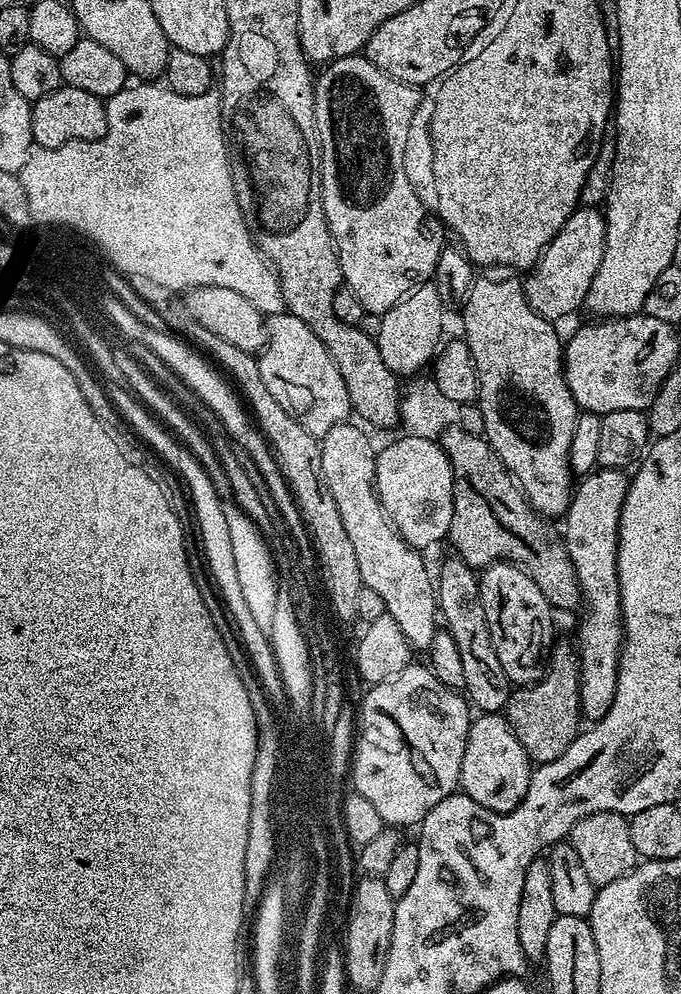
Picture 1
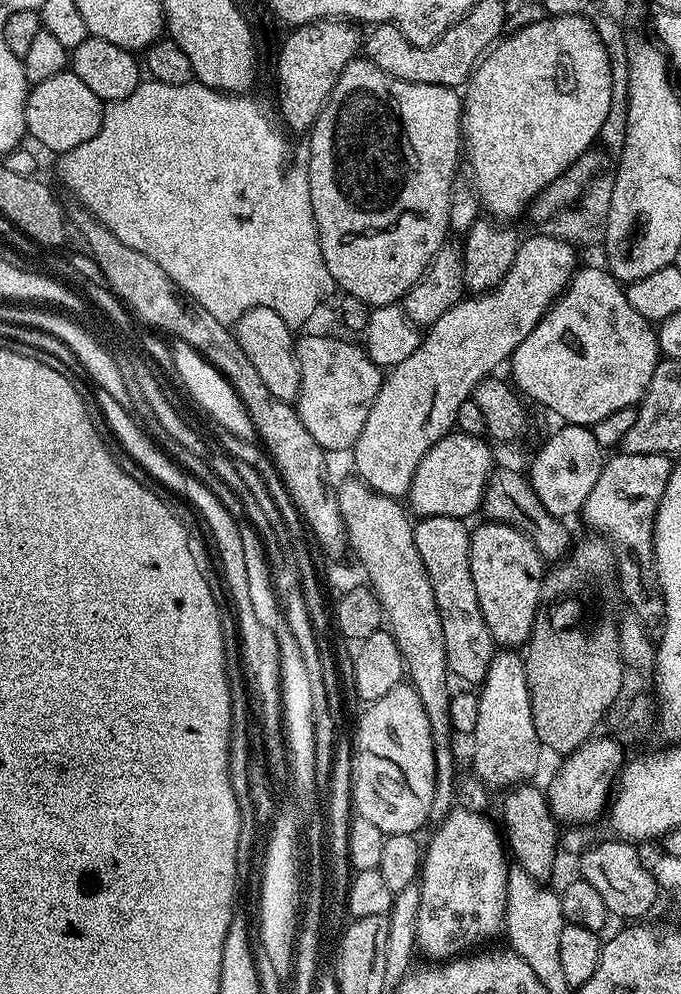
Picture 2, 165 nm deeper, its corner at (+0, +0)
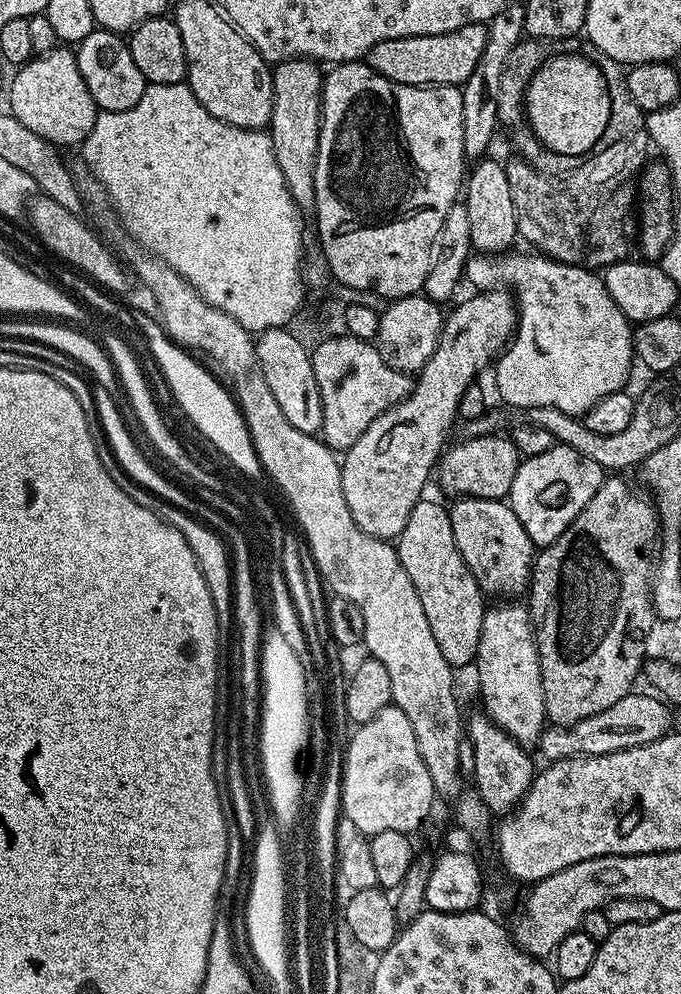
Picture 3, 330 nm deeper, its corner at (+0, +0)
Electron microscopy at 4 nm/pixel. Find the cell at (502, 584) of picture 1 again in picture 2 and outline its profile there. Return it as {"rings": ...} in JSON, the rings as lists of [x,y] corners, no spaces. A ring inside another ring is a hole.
{"rings":[[[483,522],[470,532],[470,574],[474,578],[474,594],[478,594],[478,606],[493,642],[504,650],[520,650],[525,647],[532,633],[536,607],[540,601],[540,586],[546,575],[545,561],[541,560],[534,542],[526,538],[514,526]]]}

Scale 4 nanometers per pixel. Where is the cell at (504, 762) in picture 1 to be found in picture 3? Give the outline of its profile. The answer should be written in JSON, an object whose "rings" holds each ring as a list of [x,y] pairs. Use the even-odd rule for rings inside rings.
{"rings":[[[523,603],[496,604],[485,607],[482,638],[474,661],[476,680],[480,683],[483,711],[494,723],[502,726],[518,743],[536,746],[546,727],[544,691],[540,659],[536,649],[534,621]]]}

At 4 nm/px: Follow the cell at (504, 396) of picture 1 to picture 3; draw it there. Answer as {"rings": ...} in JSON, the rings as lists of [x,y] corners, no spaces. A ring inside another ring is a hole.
{"rings":[[[492,159],[477,160],[471,165],[466,176],[466,195],[462,200],[470,221],[470,242],[473,249],[480,254],[503,254],[518,240],[518,223],[513,200],[510,198],[510,178],[504,164]]]}

